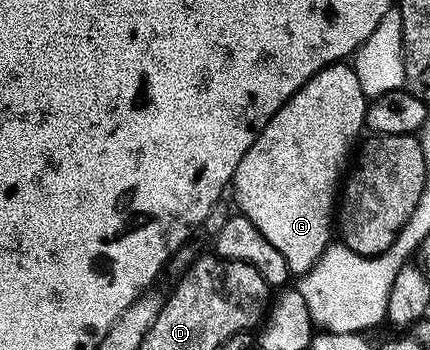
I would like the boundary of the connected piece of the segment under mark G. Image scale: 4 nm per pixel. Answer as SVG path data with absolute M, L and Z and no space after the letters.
M340 61L324 66L318 74L311 76L311 80L307 80L307 84L303 84L303 88L299 88L299 92L289 97L275 116L271 116L255 144L251 144L243 160L239 160L239 168L235 168L231 191L235 206L237 201L236 209L251 220L251 224L255 224L255 228L259 228L259 232L279 248L279 252L283 252L290 275L306 274L331 245L332 238L329 237L335 234L335 207L339 202L343 171L362 137L361 130L366 129L366 109L367 99L352 65Z

